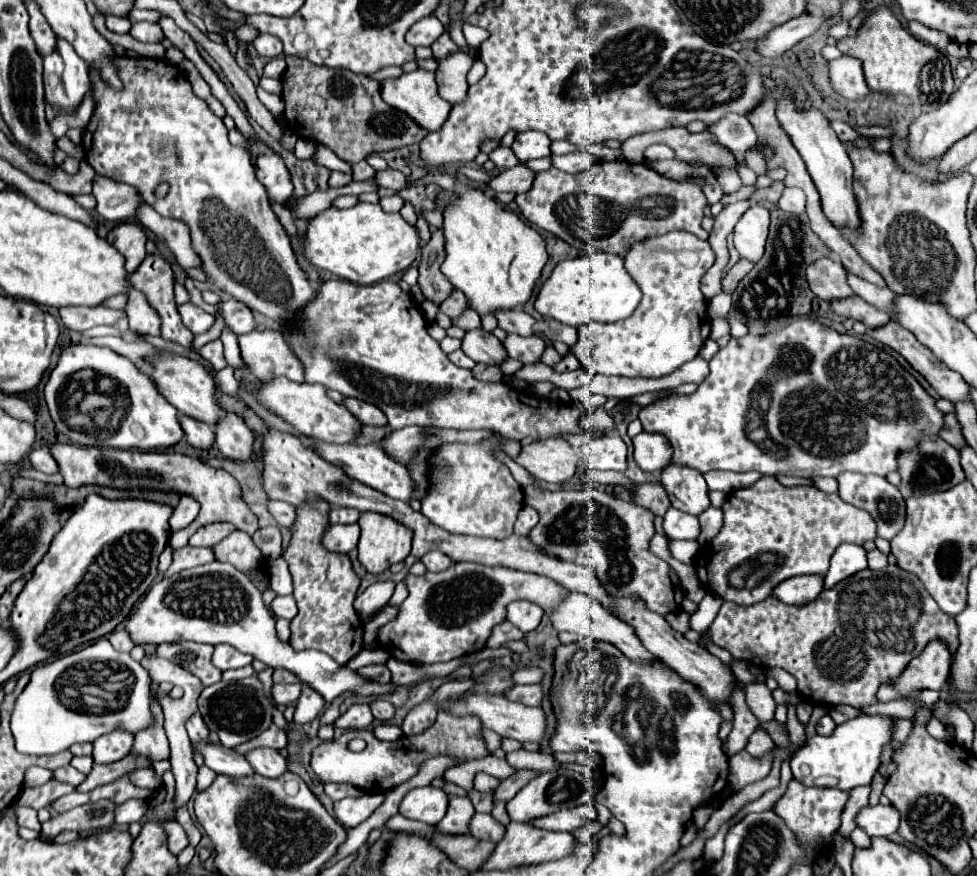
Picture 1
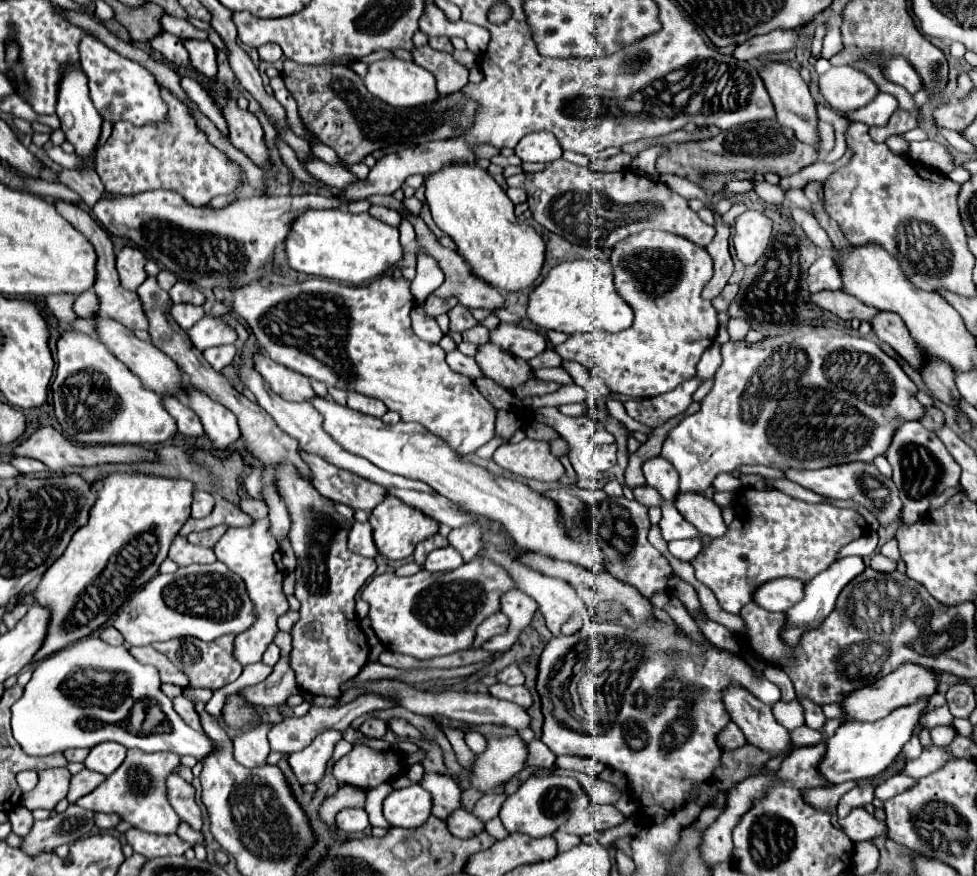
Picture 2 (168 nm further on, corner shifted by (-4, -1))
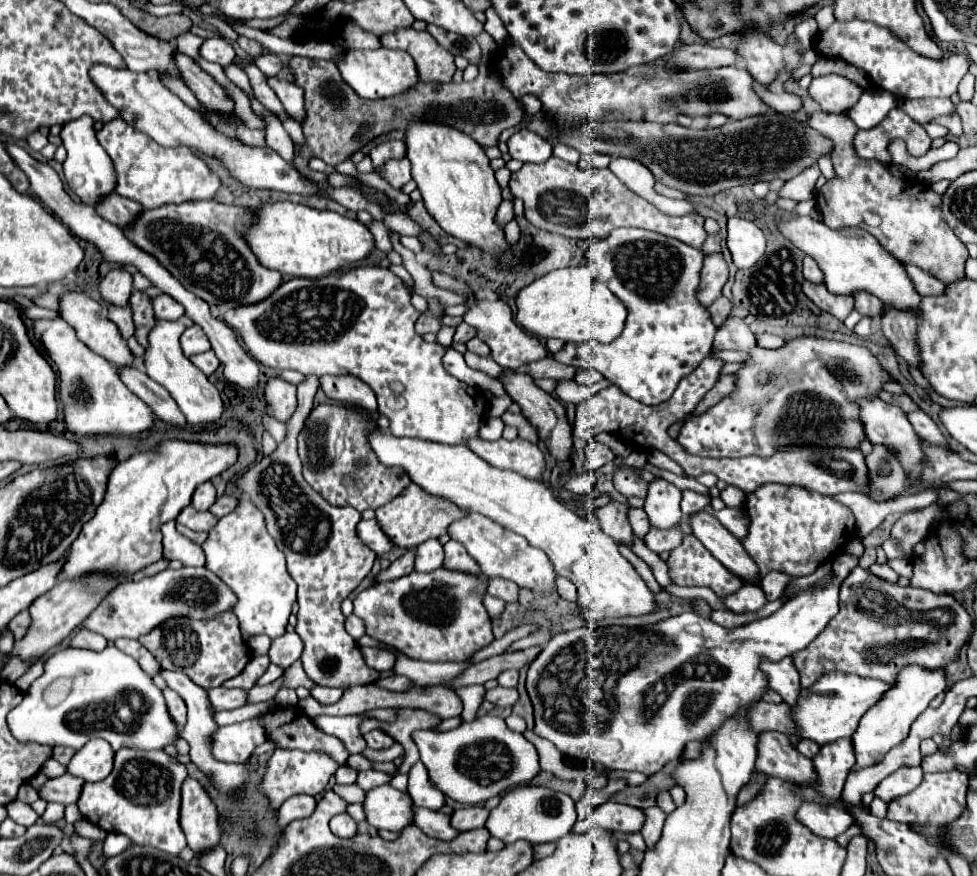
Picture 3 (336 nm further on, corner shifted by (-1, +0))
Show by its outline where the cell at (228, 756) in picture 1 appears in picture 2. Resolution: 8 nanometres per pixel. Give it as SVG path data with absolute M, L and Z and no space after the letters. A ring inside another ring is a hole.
M90 635L70 647L42 659L24 695L12 705L12 733L28 755L50 755L72 747L94 747L104 741L114 741L126 749L142 749L144 753L172 751L176 755L192 755L204 759L214 751L212 739L202 731L190 729L174 711L172 699L160 689L156 667L138 663L124 645L112 647ZM138 701L152 701L164 713L164 721L152 731L134 731L130 711Z

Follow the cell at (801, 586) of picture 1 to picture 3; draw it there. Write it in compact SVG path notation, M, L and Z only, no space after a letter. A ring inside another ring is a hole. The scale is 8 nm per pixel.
M741 586L735 594L727 596L723 600L729 610L743 614L743 612L757 612L761 610L769 600L765 596L765 590L761 586Z

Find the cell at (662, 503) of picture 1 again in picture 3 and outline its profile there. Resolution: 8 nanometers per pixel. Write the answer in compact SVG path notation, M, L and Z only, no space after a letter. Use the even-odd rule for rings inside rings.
M615 470L613 484L615 484L615 490L619 490L627 498L631 498L631 496L645 498L647 486L649 486L647 482L643 482L641 478L637 478L631 470Z

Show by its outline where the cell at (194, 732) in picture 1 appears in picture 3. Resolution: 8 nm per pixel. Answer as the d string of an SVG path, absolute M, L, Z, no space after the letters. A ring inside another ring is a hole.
M165 688L165 690L163 690L163 696L165 696L165 700L167 700L167 708L169 708L171 718L175 720L175 724L177 724L179 728L183 728L183 726L185 726L185 718L187 718L187 710L185 710L183 698L177 696L171 688Z

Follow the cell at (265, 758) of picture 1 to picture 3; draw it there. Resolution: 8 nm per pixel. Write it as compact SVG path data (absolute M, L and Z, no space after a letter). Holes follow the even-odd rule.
M251 718L241 724L221 726L213 734L213 754L221 762L247 762L257 746L267 740L261 718Z

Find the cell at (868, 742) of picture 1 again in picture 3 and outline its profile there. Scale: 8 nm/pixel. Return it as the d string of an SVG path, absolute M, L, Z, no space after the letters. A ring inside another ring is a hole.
M905 666L905 670L901 670L901 674L897 676L893 690L889 690L873 708L867 710L867 714L861 718L855 734L851 736L853 750L855 750L855 766L851 768L851 772L881 762L881 758L893 746L899 746L907 738L909 728L917 720L917 716L927 710L929 702L939 692L943 692L945 686L947 684L945 684L943 670L925 670L921 666Z

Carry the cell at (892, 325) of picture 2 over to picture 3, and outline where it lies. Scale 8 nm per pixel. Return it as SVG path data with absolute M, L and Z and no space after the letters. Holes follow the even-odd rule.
M857 292L855 296L855 310L863 316L869 316L869 318L881 318L881 310L885 310L885 304L879 300L879 298L873 298L873 294L867 294L867 292Z

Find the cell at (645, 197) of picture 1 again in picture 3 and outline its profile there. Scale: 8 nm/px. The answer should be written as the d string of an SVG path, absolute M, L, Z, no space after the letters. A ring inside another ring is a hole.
M551 156L543 164L523 164L519 172L511 174L511 194L525 202L525 218L547 232L555 232L567 238L605 238L611 230L621 226L653 230L657 234L677 238L693 248L701 248L707 232L703 228L703 216L669 216L657 210L651 202L629 190L609 168L581 170L575 164L563 162Z

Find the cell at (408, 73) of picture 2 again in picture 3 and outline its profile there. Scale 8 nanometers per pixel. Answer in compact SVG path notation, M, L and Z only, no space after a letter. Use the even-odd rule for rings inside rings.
M347 50L345 58L337 64L341 70L343 80L361 96L369 100L379 100L379 98L391 98L393 94L405 94L405 90L411 90L415 84L421 82L417 78L417 68L415 62L409 54L401 50Z

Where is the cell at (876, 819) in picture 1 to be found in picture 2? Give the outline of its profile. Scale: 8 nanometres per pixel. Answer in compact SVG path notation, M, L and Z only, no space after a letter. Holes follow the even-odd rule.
M852 809L852 813L848 817L838 819L838 825L852 841L874 839L884 831L884 825L880 821L876 821L876 817L866 813L864 809Z

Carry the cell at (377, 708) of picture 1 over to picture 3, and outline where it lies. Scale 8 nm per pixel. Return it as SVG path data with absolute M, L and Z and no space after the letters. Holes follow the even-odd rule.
M493 714L463 722L449 732L415 730L413 742L421 752L421 762L427 766L435 786L449 798L473 806L501 794L503 790L527 784L539 772L539 756L523 734L511 732L505 720ZM463 762L463 768L461 768Z

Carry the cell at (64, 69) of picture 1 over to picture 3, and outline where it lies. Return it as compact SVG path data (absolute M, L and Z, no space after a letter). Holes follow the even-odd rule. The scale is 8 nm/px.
M89 116L75 118L73 122L65 122L61 130L61 140L67 150L67 160L63 162L63 174L69 184L69 188L85 202L85 204L95 204L101 196L107 196L115 188L115 172L113 172L113 162L109 154L105 154L103 146L97 142L97 132L95 132L95 122Z

